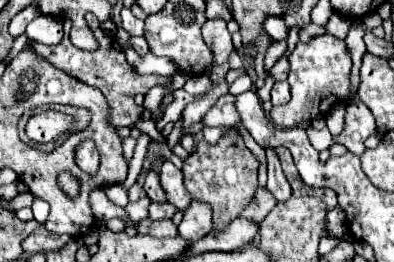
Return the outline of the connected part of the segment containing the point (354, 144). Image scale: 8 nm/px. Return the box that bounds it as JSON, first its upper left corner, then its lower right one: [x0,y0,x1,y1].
[337,102,377,154]

